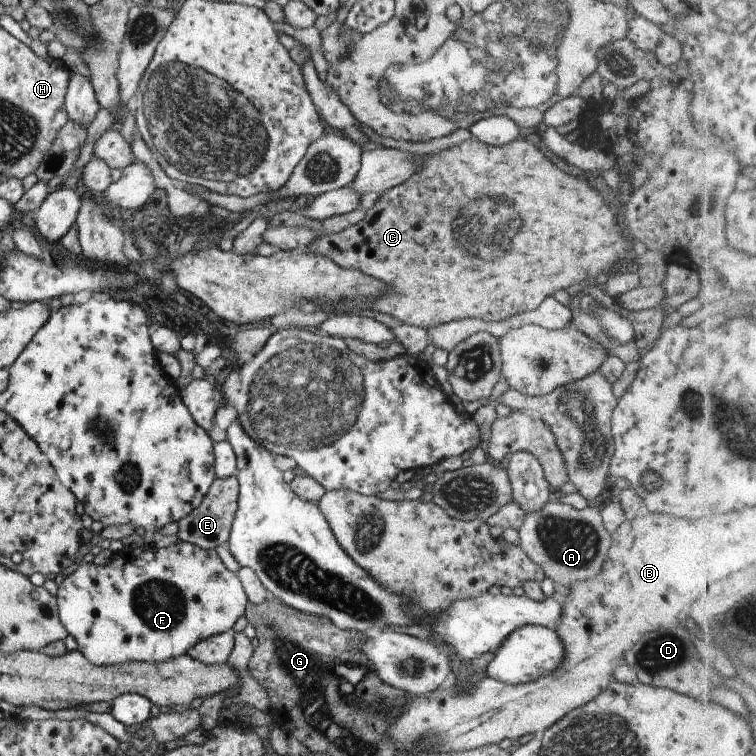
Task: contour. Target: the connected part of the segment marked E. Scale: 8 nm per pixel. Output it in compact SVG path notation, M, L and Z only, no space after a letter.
M234 475L227 478L214 477L203 500L189 514L177 521L177 538L209 551L228 540L233 515L236 514L238 482Z

